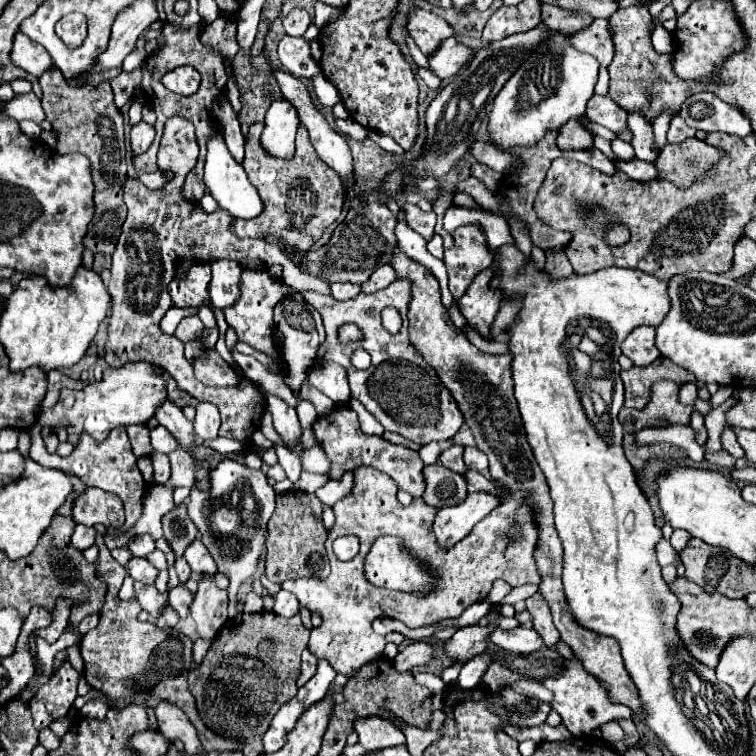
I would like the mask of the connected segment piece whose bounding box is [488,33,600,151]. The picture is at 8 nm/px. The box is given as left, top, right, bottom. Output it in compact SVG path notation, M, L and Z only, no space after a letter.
M556 33L554 39L544 41L544 45L524 61L492 101L488 141L504 151L514 147L532 147L548 131L560 131L570 119L582 117L588 99L594 95L598 67L600 65L592 55L572 49L560 33Z

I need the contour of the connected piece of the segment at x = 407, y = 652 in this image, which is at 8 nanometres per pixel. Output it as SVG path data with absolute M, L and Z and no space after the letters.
M414 641L410 643L406 649L402 649L398 655L396 655L396 669L400 671L408 671L416 665L426 665L434 659L436 655L436 649L438 645L430 643L430 641Z

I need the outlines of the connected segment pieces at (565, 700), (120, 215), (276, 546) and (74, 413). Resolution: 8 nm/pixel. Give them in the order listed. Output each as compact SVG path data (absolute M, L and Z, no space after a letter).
M540 649L536 655L524 655L520 661L500 661L504 667L500 669L488 669L484 675L482 685L488 687L492 693L498 693L502 687L516 687L520 695L540 699L550 703L550 707L562 717L562 723L558 727L552 727L548 723L528 729L528 739L536 743L544 741L562 741L562 739L572 739L574 737L586 737L590 735L596 727L608 723L608 721L618 721L619 725L626 733L626 739L630 738L630 747L636 744L636 726L632 720L632 709L628 709L622 703L614 703L608 695L608 689L602 681L598 681L592 673L588 673L578 657L566 661L558 651L552 649Z
M50 67L40 75L40 87L44 91L42 109L52 129L58 133L56 149L60 153L78 151L90 159L92 179L94 179L94 205L96 213L88 225L88 235L84 239L86 249L92 253L112 253L118 241L118 233L126 219L126 205L122 201L122 185L126 181L126 139L124 139L124 117L114 105L114 93L110 81L102 81L92 87L82 89L66 85L58 67Z
M288 491L276 497L276 511L268 521L266 543L266 575L274 583L286 579L316 577L326 579L330 575L330 563L324 549L326 527L322 525L322 501L314 493Z
M128 361L120 369L104 369L102 381L94 381L82 389L62 389L52 409L42 409L38 423L50 429L66 429L68 435L88 433L96 441L104 441L114 427L146 423L154 417L160 401L166 399L166 385L154 373L154 365L146 361Z

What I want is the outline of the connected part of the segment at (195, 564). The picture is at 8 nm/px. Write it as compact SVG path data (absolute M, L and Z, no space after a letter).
M200 539L192 541L184 551L184 559L196 573L216 573L216 563Z

